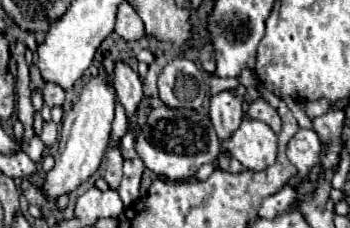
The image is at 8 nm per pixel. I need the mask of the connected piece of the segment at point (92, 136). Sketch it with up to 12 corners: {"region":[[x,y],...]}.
{"region":[[110,73],[84,85],[62,119],[40,191],[56,201],[98,169],[110,143]]}

